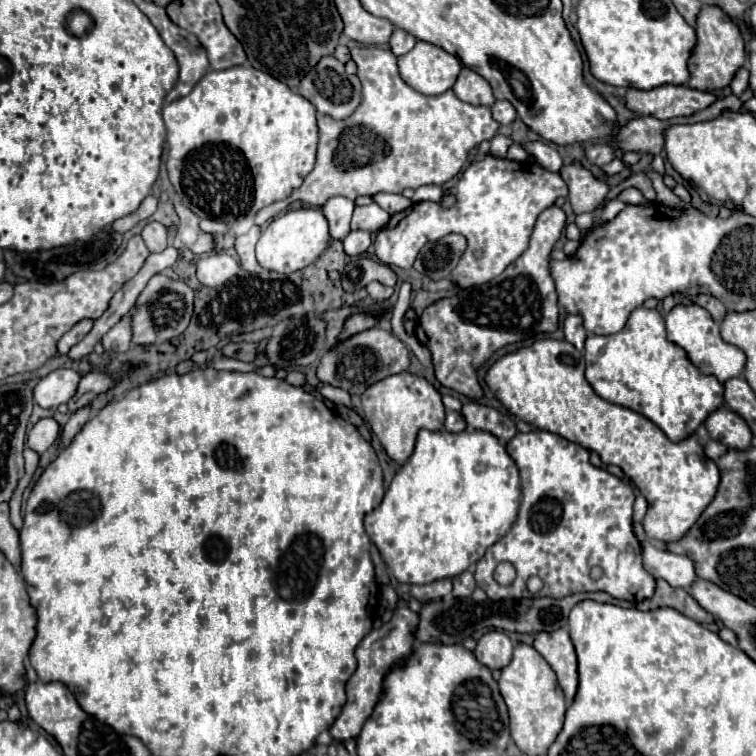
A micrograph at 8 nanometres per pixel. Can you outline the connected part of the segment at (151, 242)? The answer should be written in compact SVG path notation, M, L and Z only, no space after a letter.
M150 221L150 223L142 229L140 237L144 239L144 243L146 243L146 247L148 247L150 251L162 251L162 249L168 245L168 231L166 231L166 227L164 227L162 223L158 223L158 221Z

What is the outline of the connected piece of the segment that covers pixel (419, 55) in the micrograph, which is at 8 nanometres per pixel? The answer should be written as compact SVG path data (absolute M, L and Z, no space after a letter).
M418 41L412 51L398 57L398 69L412 89L424 95L440 95L452 89L462 65L444 49Z

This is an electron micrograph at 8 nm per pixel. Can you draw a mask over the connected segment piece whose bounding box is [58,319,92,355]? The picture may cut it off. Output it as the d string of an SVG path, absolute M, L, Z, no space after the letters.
M82 319L80 323L76 323L58 343L58 353L66 355L70 351L70 347L74 347L76 343L80 343L84 339L84 335L92 329L92 321L90 319Z

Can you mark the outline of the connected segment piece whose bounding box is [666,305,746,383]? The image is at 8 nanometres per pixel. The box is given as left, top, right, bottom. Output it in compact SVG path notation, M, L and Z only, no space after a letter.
M676 305L668 315L666 315L666 329L668 329L668 339L676 345L680 345L690 361L704 373L704 375L714 375L720 383L732 379L732 377L740 377L744 363L746 363L746 355L742 349L738 349L736 345L726 343L720 337L720 327L718 323L708 315L708 311L704 311L704 307L700 305Z

